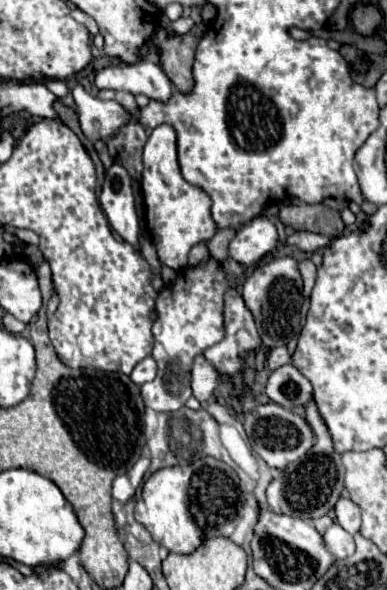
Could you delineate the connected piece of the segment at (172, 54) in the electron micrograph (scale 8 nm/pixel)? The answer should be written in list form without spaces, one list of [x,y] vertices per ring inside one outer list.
[[[158,28],[150,38],[160,48],[160,66],[172,84],[188,92],[192,88],[192,62],[198,40],[188,32],[184,36],[168,36],[164,28]]]

